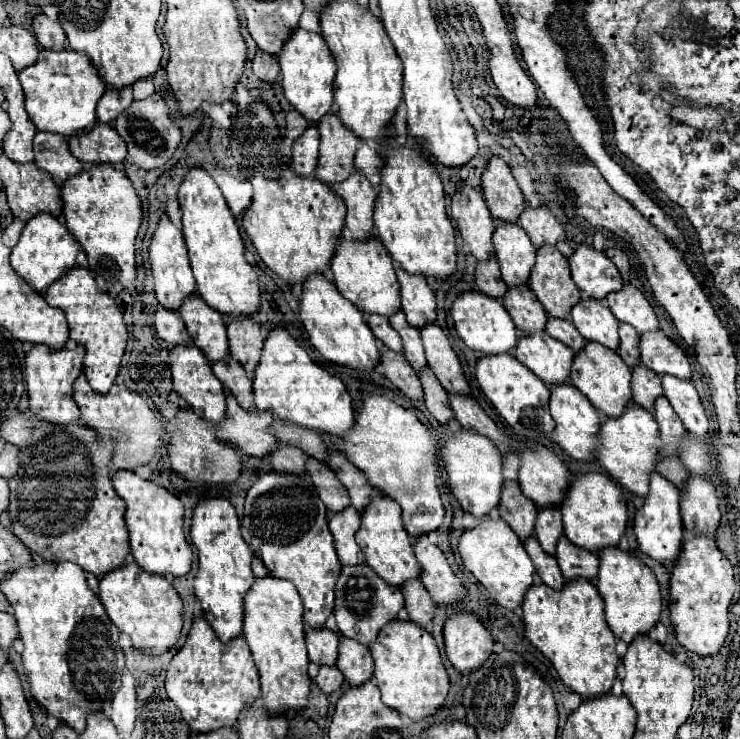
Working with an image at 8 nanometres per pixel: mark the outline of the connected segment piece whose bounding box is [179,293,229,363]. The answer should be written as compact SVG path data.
M199 293L185 299L179 309L179 315L187 325L193 345L197 345L211 363L221 361L229 355L225 319L219 311L213 311L199 297Z

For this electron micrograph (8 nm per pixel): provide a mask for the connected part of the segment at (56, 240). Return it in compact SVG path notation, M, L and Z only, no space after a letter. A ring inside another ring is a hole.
M39 213L25 223L19 243L11 251L11 267L35 291L43 293L57 277L61 277L61 273L65 273L65 269L75 265L77 251L77 239L71 237L69 229L59 221L59 217L53 217L51 213Z

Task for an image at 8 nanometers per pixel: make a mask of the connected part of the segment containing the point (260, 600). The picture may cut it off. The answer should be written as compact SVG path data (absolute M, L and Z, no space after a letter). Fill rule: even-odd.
M273 575L255 577L243 603L243 637L249 643L261 675L261 699L265 709L269 713L283 713L289 709L307 707L309 657L305 649L303 603L297 589L287 579Z

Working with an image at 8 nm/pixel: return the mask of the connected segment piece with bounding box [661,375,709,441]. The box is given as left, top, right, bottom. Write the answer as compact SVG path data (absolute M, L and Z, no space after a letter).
M661 375L661 385L663 385L663 395L669 399L671 407L683 421L685 429L705 441L709 441L709 419L705 415L705 409L699 401L697 389L691 381L673 377L673 375Z

